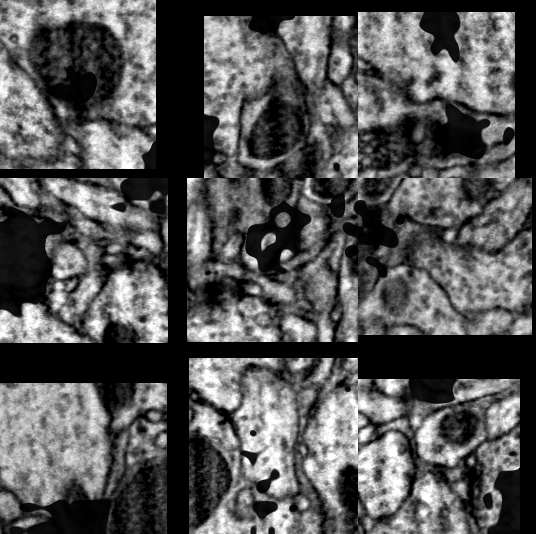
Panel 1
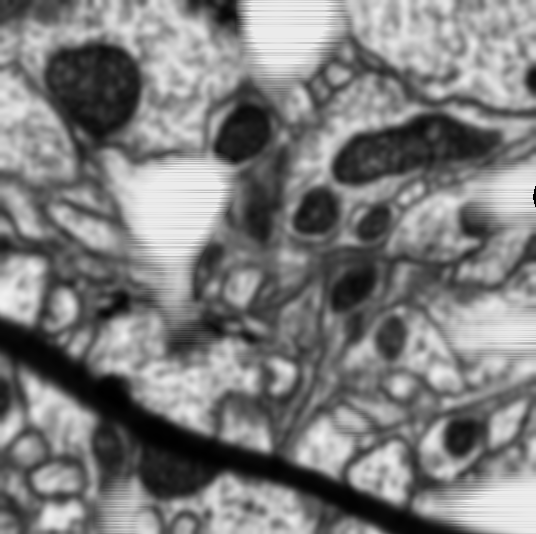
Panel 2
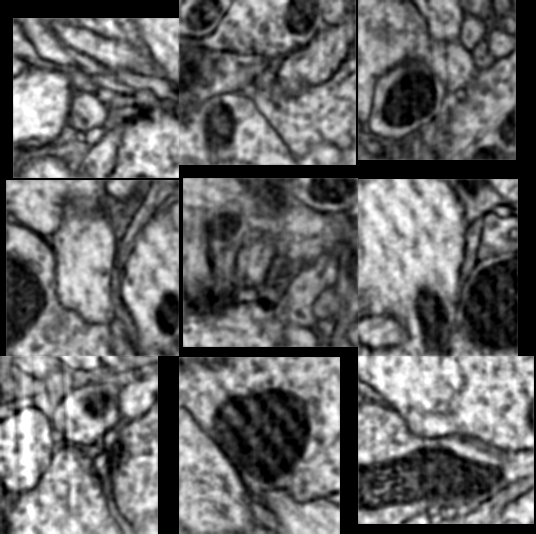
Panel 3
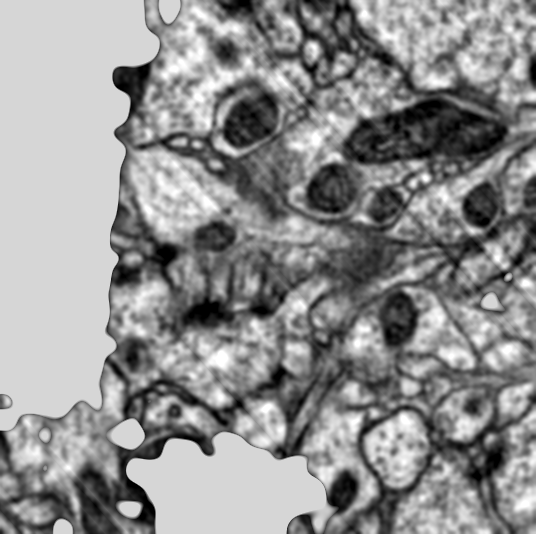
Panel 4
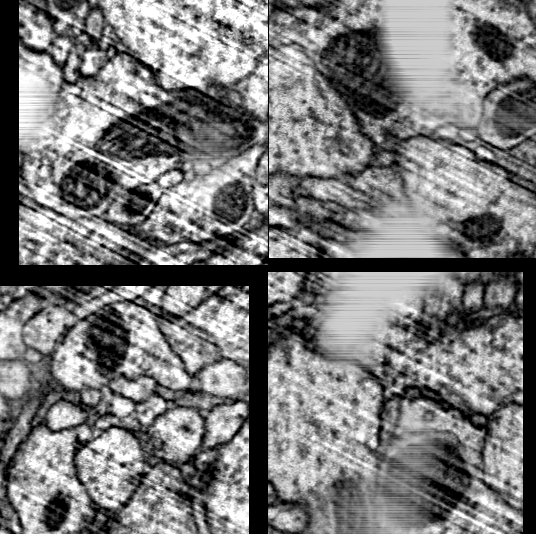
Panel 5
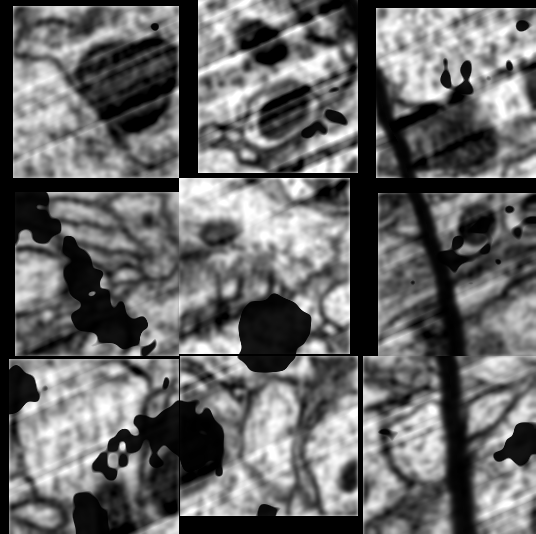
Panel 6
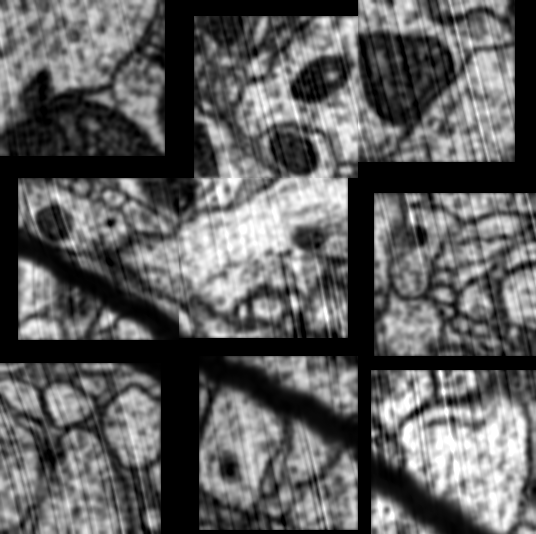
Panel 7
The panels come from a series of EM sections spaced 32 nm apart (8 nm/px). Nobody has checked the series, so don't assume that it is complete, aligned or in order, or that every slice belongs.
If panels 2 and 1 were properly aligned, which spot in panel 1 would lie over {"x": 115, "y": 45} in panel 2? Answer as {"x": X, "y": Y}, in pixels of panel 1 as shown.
{"x": 98, "y": 22}

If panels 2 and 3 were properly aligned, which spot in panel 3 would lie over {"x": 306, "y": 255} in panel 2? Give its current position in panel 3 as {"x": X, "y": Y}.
{"x": 320, "y": 223}

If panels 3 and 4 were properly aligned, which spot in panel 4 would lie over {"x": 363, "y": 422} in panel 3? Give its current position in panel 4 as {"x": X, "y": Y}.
{"x": 366, "y": 77}

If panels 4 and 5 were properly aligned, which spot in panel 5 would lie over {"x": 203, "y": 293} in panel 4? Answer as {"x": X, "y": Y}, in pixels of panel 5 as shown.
{"x": 458, "y": 298}

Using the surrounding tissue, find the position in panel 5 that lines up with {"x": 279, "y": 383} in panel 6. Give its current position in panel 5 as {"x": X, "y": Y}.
{"x": 517, "y": 410}

